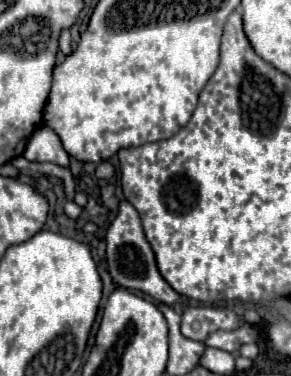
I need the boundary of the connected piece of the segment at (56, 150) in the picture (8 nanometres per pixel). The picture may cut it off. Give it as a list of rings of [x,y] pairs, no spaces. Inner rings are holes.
[[[46,126],[38,128],[28,140],[24,158],[30,162],[54,162],[60,166],[68,166],[68,154],[62,148],[58,134]]]

